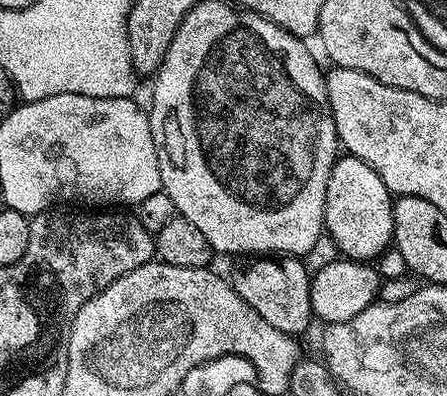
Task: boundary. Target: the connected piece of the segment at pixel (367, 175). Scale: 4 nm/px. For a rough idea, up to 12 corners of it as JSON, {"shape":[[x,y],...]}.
{"shape":[[336,158],[323,226],[340,256],[392,246],[393,196],[365,161]]}

